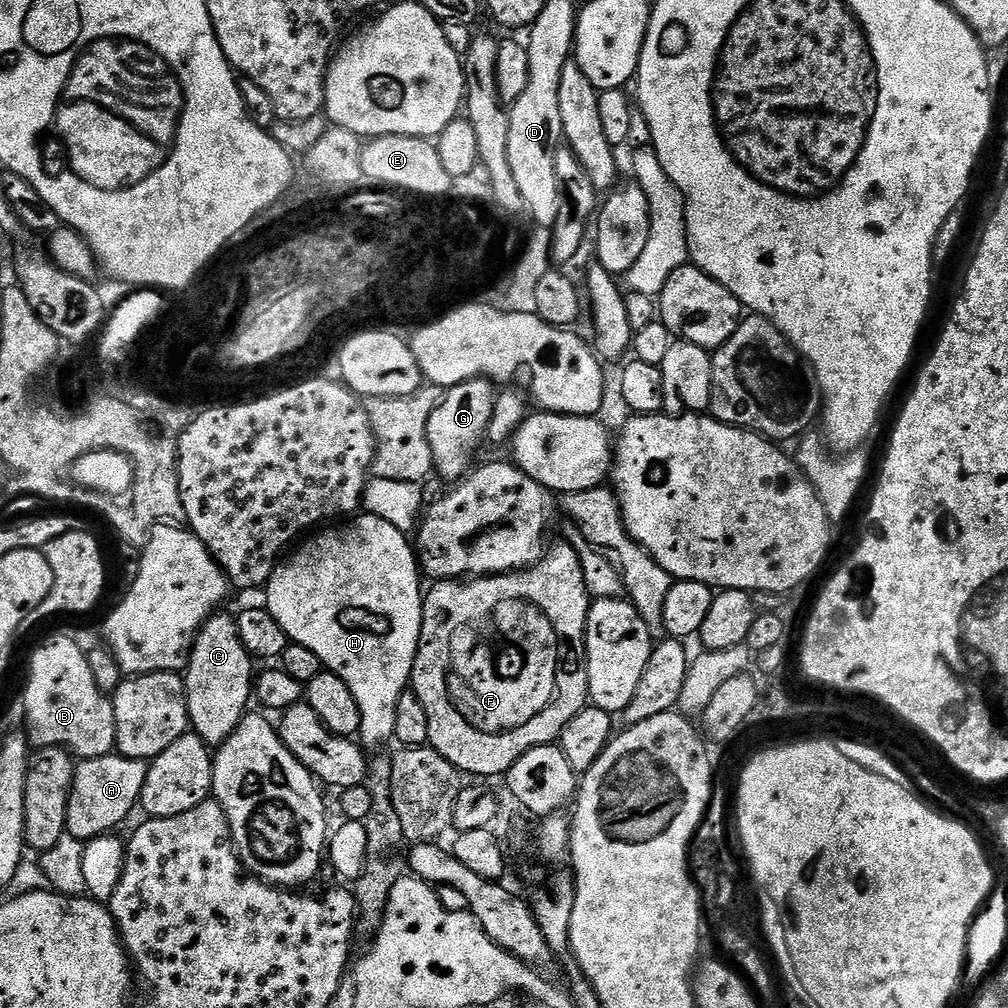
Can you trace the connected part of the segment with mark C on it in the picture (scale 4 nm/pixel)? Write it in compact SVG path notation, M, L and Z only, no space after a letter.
M214 614L202 625L192 652L188 655L188 666L183 673L188 699L188 723L191 731L197 732L210 746L219 746L234 734L249 711L248 700L254 696L254 657L242 646L238 626L230 615Z

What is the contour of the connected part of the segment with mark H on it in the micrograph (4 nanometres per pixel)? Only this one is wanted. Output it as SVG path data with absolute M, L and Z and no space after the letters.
M360 514L329 528L332 528L329 532L317 531L308 538L313 540L305 539L292 557L289 555L283 562L277 563L266 585L266 607L291 643L314 650L321 665L327 671L338 674L338 678L350 686L350 694L354 694L354 702L358 702L358 710L362 714L359 743L365 753L375 754L387 749L388 743L393 743L398 698L409 687L412 678L424 609L424 592L420 588L422 572L413 541L383 518Z

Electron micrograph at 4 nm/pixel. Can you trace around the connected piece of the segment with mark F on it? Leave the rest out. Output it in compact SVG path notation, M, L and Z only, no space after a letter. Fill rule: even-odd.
M522 605L520 622L510 622L510 628L506 628L504 622L500 620L500 632L504 632L504 636L508 636L508 640L512 640L512 644L520 644L520 652L524 652L524 660L528 660L528 664L524 664L524 672L520 672L520 680L512 680L512 684L504 684L504 680L496 680L496 668L492 668L492 656L488 656L490 668L482 668L484 672L480 672L480 668L476 668L468 682L468 678L464 678L458 672L458 662L454 658L450 685L451 698L460 702L463 713L473 723L479 724L482 729L492 731L521 725L537 709L541 708L545 701L552 701L552 695L556 691L559 639L554 634L554 626L549 626L548 621L535 612L535 609ZM472 680L476 680L478 684L472 684Z

